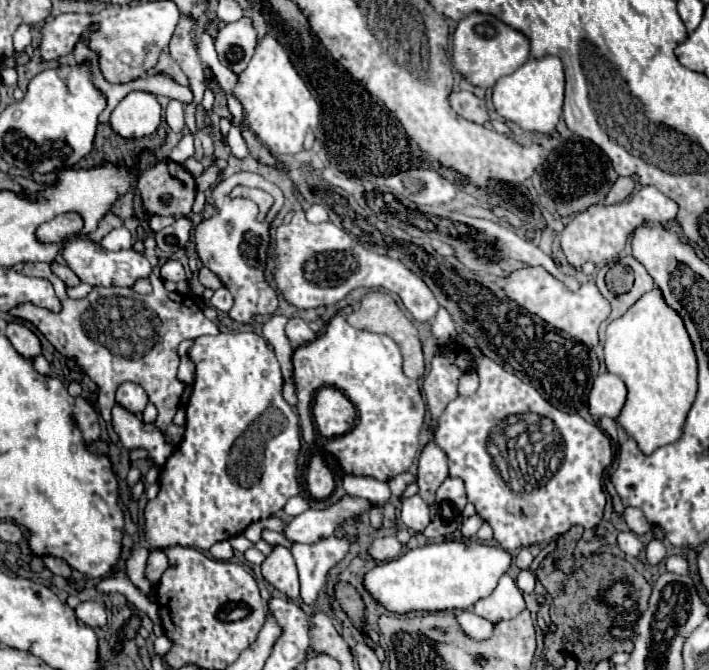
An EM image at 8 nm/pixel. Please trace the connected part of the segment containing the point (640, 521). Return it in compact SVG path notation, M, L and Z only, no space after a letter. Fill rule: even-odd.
M627 507L622 518L637 536L643 536L651 530L651 524L647 522L647 518L639 508Z

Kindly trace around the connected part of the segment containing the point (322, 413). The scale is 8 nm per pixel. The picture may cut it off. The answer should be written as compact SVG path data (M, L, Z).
M321 388L315 396L313 416L321 438L327 440L351 430L355 422L355 408L337 388Z

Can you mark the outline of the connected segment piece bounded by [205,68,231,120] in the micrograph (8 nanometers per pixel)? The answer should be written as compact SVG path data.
M205 68L205 78L209 80L209 84L207 84L207 86L215 92L215 106L213 106L215 114L217 114L219 118L229 118L229 120L231 120L231 112L229 112L229 108L227 108L225 92L223 92L223 88L219 86L219 82L215 80L215 76L213 76L211 68Z

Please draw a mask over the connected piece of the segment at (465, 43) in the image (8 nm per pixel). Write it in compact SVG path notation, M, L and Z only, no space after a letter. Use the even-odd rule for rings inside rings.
M473 12L463 18L453 34L453 68L473 86L493 88L493 84L507 74L513 74L529 58L529 40L489 14Z

